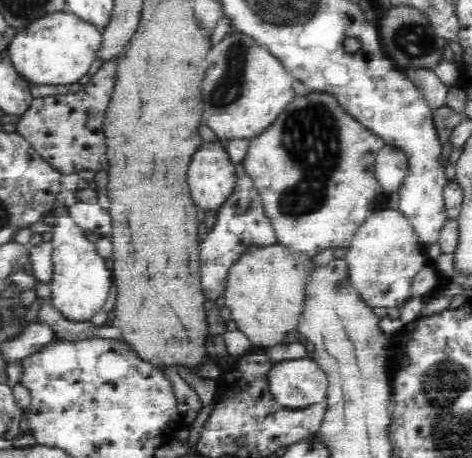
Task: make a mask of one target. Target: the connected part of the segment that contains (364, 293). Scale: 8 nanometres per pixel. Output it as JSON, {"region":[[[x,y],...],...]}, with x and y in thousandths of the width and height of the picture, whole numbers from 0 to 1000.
{"region":[[[845,452],[807,454],[775,472],[729,561],[746,633],[771,668],[847,675],[867,657],[877,605],[911,576],[883,522],[875,491]]]}

